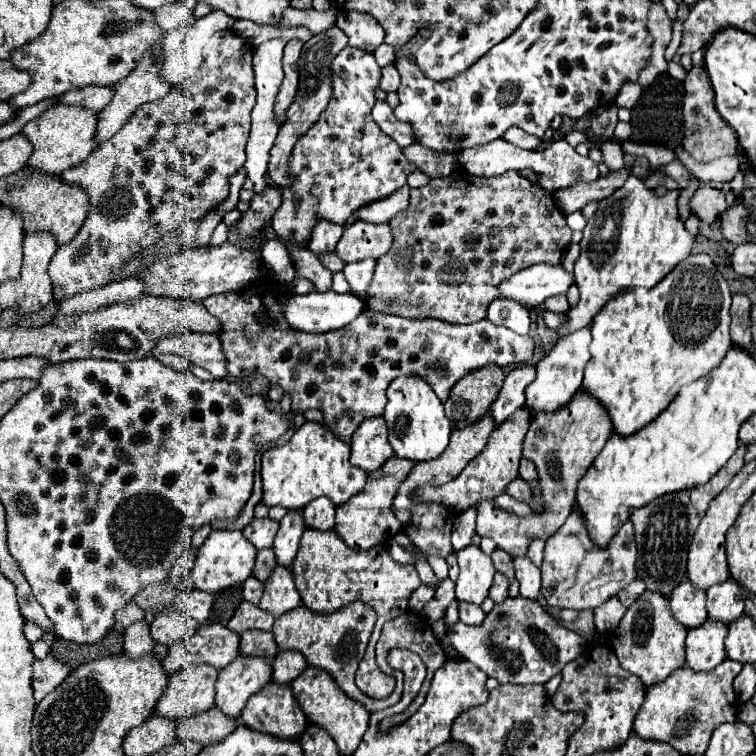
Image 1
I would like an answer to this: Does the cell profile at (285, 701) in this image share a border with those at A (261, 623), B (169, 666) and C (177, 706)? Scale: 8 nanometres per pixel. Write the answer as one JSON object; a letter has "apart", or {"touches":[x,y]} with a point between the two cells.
{"A":"apart","B":"apart","C":"apart"}

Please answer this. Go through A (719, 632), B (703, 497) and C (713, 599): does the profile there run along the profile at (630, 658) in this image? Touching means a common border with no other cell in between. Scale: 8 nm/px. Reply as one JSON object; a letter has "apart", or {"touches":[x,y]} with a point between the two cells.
{"A":{"touches":[684,647]},"B":{"touches":[657,592]},"C":"apart"}

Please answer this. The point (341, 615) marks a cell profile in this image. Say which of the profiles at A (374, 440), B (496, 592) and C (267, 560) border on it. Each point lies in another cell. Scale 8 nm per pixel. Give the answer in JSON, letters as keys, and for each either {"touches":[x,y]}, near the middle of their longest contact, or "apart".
{"A":"apart","B":"apart","C":"apart"}

